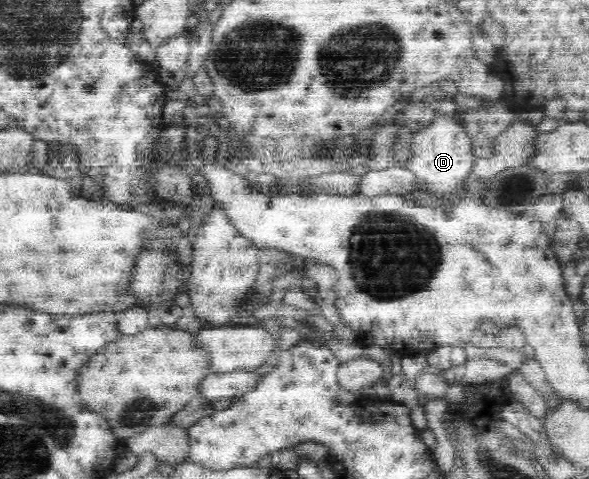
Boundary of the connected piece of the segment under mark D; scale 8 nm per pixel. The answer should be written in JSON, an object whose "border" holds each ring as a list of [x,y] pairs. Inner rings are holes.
{"border":[[[437,115],[427,127],[413,134],[413,155],[406,165],[419,176],[429,191],[451,191],[455,185],[462,185],[466,177],[473,172],[476,162],[473,141],[457,115]]]}

